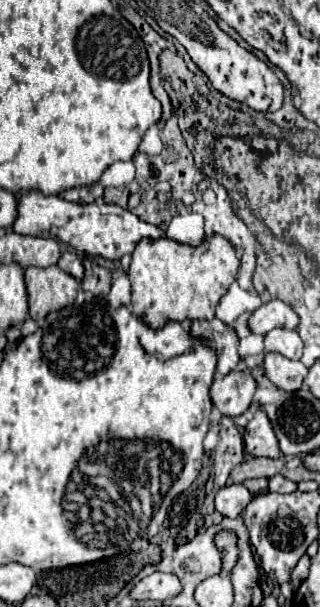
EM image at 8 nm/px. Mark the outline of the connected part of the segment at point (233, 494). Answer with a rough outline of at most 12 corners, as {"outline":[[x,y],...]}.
{"outline":[[244,485],[216,493],[216,511],[238,517],[252,493]]}

